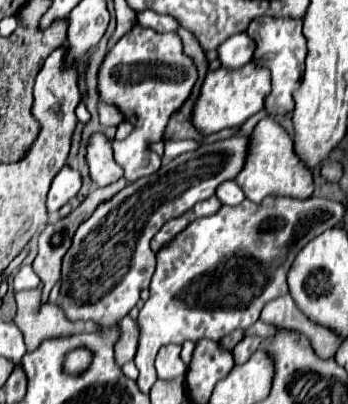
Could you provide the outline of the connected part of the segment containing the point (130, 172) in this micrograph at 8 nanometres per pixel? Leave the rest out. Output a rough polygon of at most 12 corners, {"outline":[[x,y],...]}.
{"outline":[[134,25],[98,69],[98,97],[132,135],[114,140],[128,183],[196,83],[176,33]]}

